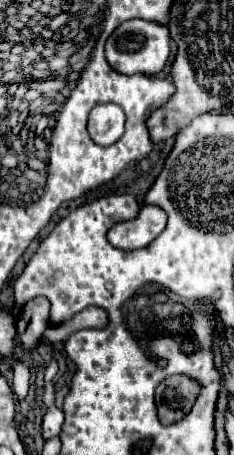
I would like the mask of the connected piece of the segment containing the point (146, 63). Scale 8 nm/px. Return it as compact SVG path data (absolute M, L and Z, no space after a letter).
M147 20L125 22L109 36L109 40L105 44L105 54L107 54L109 66L119 74L155 76L167 66L167 62L171 58L169 28L155 24L155 22L147 22Z

